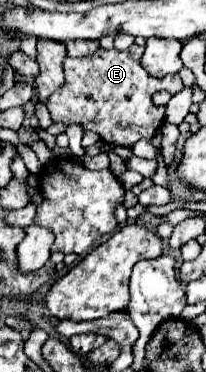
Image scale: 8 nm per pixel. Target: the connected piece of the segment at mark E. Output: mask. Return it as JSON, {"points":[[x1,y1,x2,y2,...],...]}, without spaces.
{"points":[[132,45,128,51,104,51,98,49,90,57,66,59,64,73,66,83,50,95,46,103,54,123,80,123,86,131,96,131,110,145,132,147,140,139,150,139,164,121,164,107,152,105,156,91,168,89,170,93,182,91,180,75,166,75,162,79,152,77,140,63,142,47]]}

